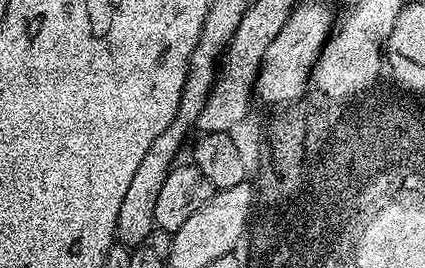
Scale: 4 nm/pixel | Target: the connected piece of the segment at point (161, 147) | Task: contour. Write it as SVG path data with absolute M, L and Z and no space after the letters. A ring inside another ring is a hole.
M183 95L179 101L179 109L175 113L175 121L151 141L151 149L143 153L143 161L139 161L139 169L135 169L135 177L131 185L127 185L127 193L119 205L119 217L117 218L116 238L130 249L142 246L148 240L149 234L155 226L155 201L159 197L159 189L163 189L163 181L167 181L169 172L175 166L177 153L181 149L181 142L188 135L189 130L195 127L200 114L207 105L209 95Z

